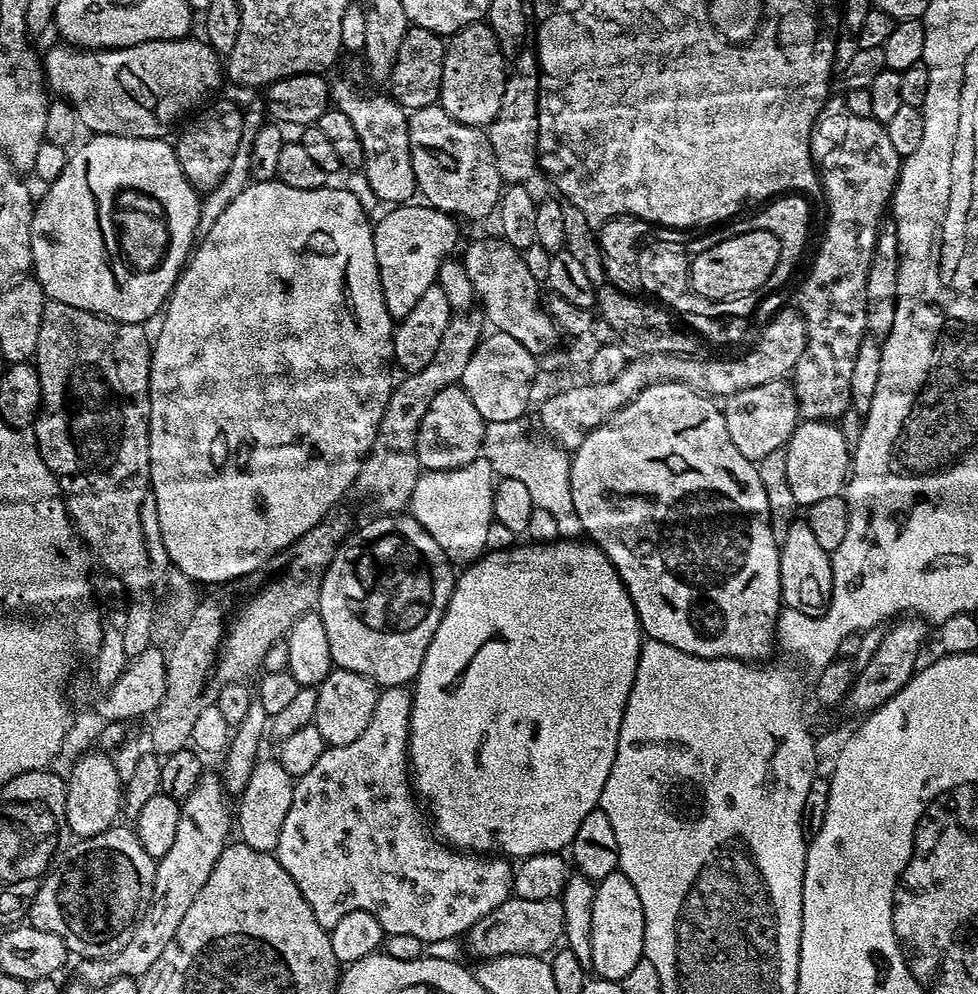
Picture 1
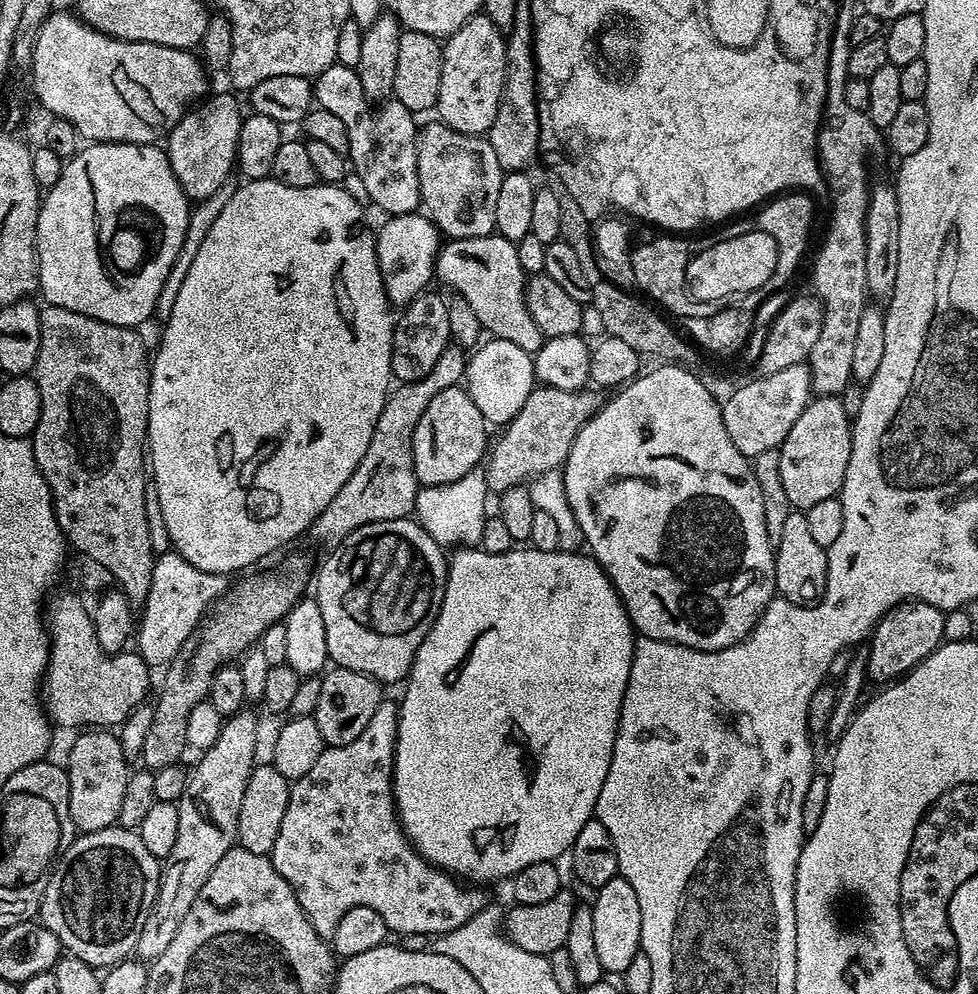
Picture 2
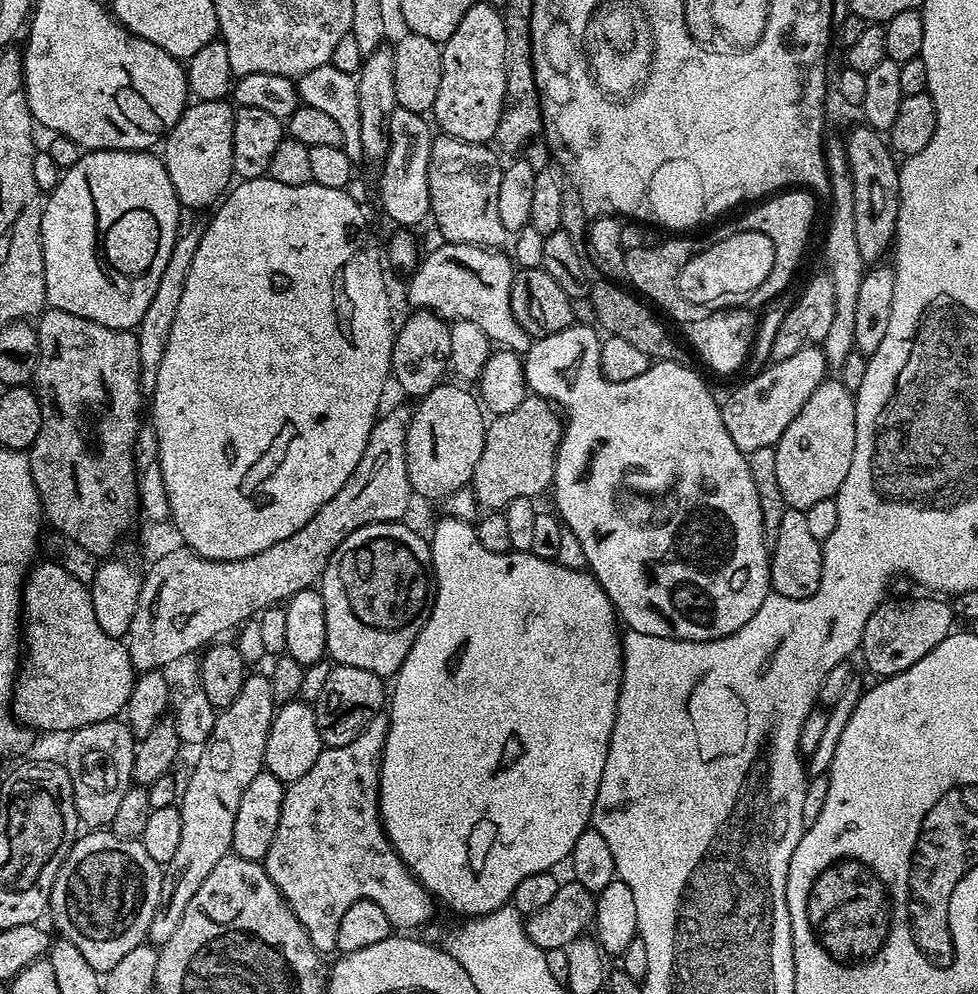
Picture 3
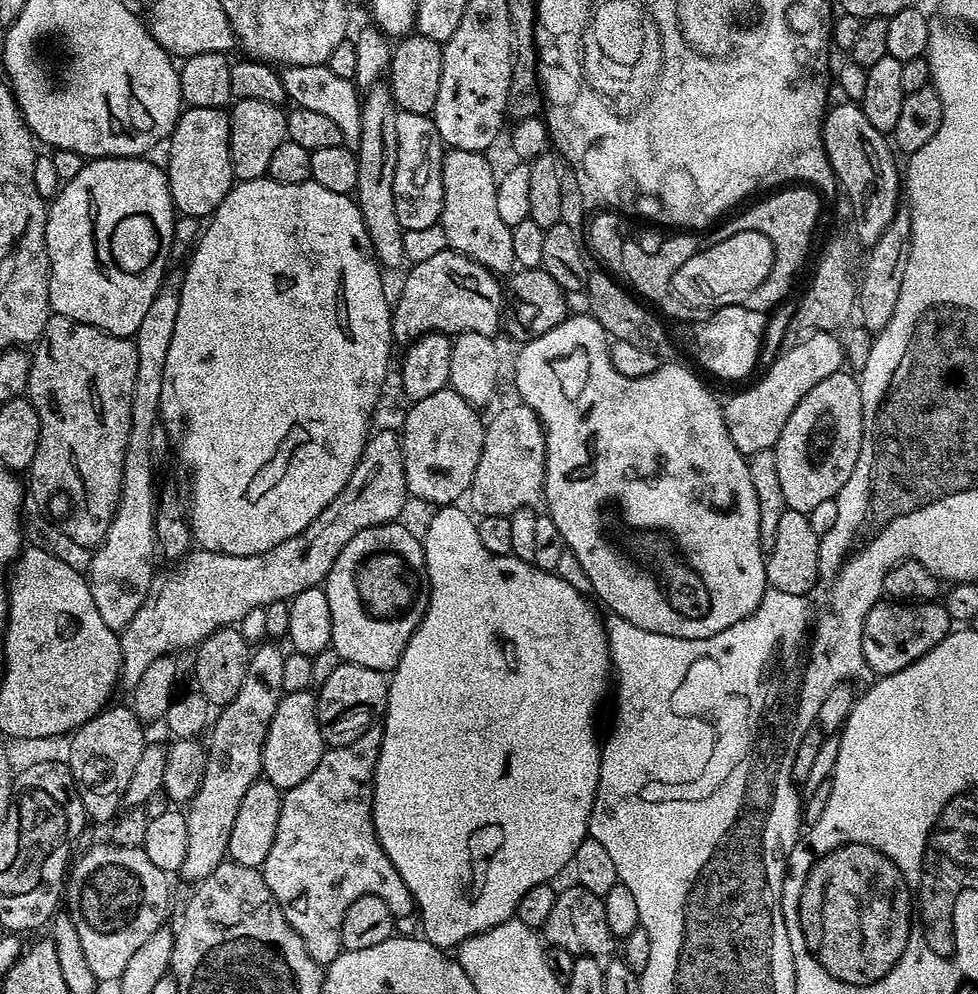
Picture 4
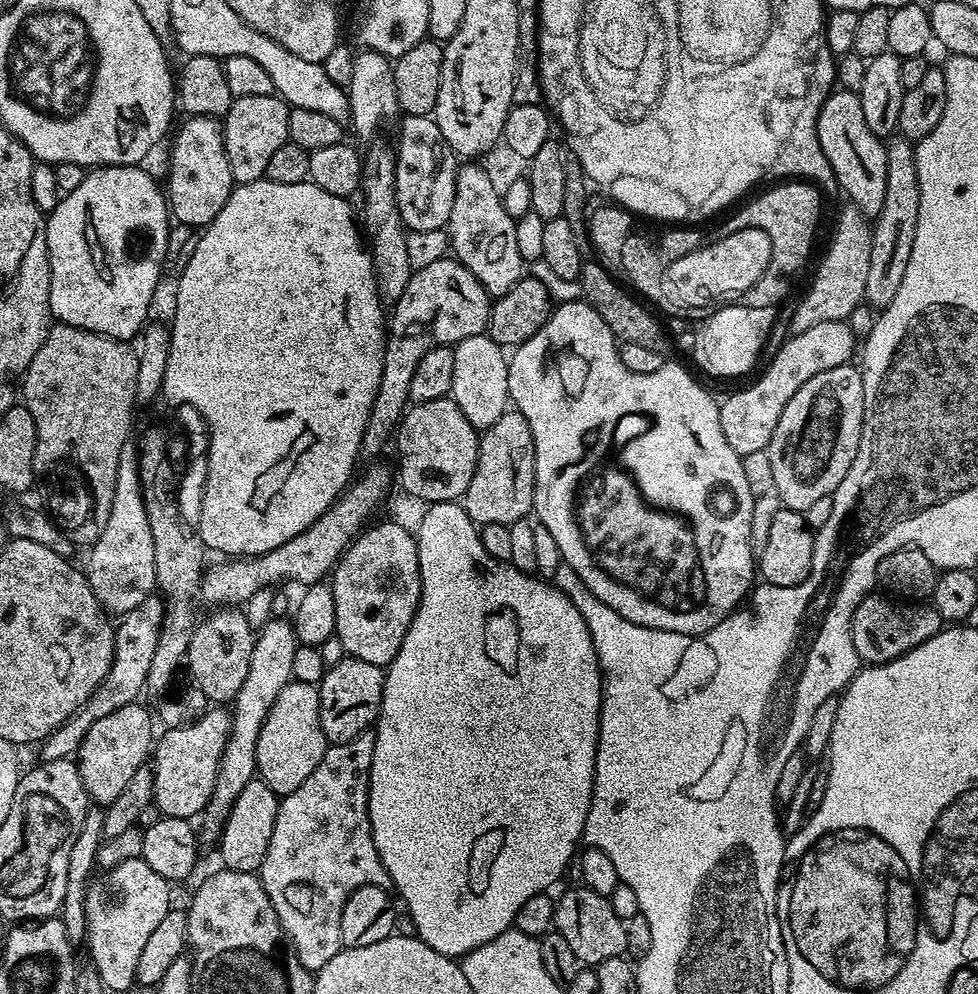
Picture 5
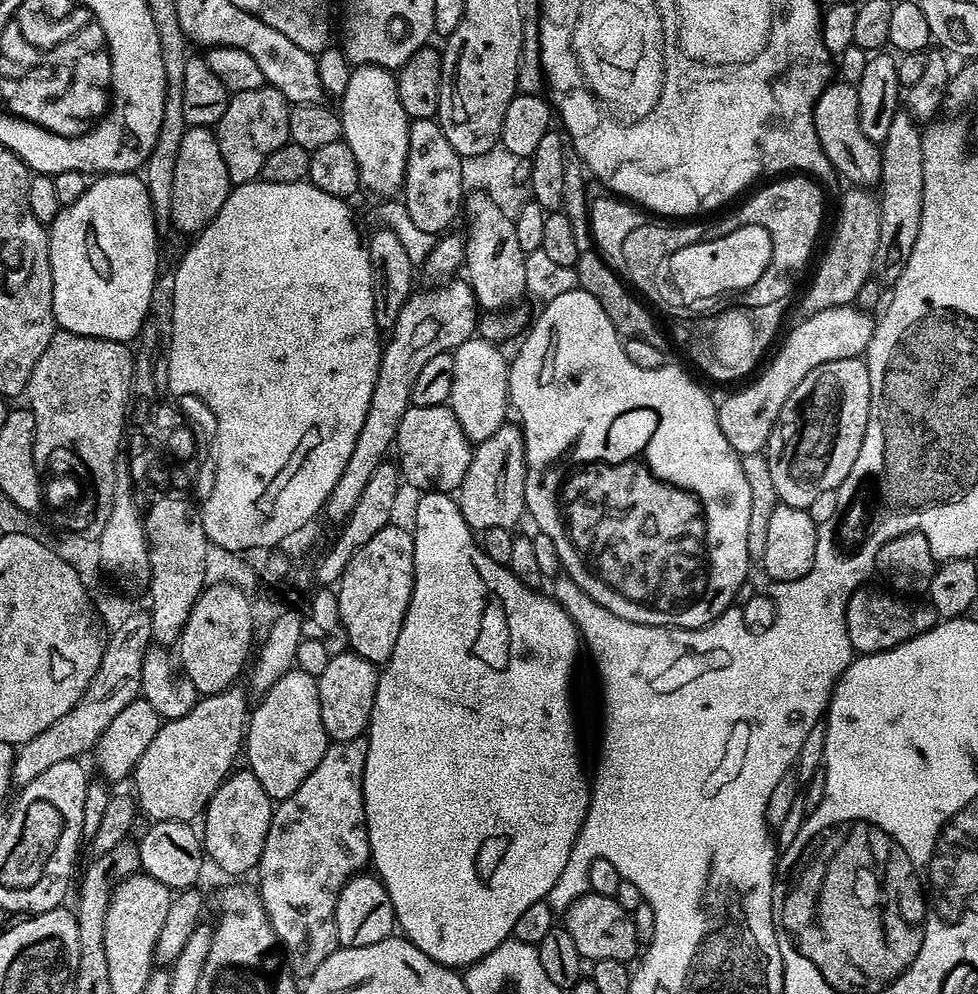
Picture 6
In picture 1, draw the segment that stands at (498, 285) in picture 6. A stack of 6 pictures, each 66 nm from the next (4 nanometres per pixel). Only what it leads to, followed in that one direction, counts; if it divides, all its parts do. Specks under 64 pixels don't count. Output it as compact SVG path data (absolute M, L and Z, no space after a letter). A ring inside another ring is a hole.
M439 103L431 104L425 108L417 108L409 115L408 118L408 133L410 134L410 162L414 166L414 178L416 179L416 187L419 195L422 197L423 203L432 208L437 208L438 211L445 212L448 216L465 220L484 220L488 215L490 217L497 211L497 205L500 202L502 193L502 181L500 179L500 171L498 170L498 162L494 158L494 150L488 141L488 133L483 127L473 126L471 124L463 124L454 118L450 118L450 114L446 114L446 110L440 107Z

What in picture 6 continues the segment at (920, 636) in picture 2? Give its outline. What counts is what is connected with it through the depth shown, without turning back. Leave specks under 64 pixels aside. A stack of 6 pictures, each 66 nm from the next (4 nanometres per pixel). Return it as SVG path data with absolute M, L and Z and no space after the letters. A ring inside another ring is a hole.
M868 587L857 588L846 606L846 630L853 653L885 652L902 642L910 642L910 638L918 638L918 634L926 634L926 630L937 624L936 607L931 602Z

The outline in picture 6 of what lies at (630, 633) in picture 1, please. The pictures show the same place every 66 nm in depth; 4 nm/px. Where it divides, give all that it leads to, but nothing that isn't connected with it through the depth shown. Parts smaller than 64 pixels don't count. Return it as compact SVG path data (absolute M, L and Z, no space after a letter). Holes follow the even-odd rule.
M425 491L421 495L418 502L416 524L412 528L411 534L414 542L414 586L412 587L410 606L406 612L402 630L398 634L398 642L394 642L394 654L390 654L388 663L383 665L380 672L378 694L374 698L374 710L366 733L368 749L366 750L366 770L364 771L364 817L368 827L370 850L372 851L370 864L375 875L379 876L386 886L386 890L390 894L390 902L394 902L394 914L399 931L410 943L418 946L418 950L422 950L422 954L430 954L430 958L434 958L434 962L438 962L447 968L466 970L474 962L486 958L486 954L490 954L490 950L494 950L494 946L498 946L503 940L512 936L514 922L518 922L518 917L527 908L534 906L534 902L547 900L554 882L558 882L562 869L566 867L566 861L570 858L570 850L574 846L574 842L580 838L582 822L588 813L590 772L589 769L588 772L584 769L584 756L580 753L580 728L576 725L576 708L572 705L572 675L576 672L576 655L582 652L582 641L580 631L576 629L576 621L570 618L570 614L566 614L566 610L557 600L553 600L551 595L545 593L543 596L543 591L524 584L513 574L508 565L494 562L494 558L490 558L481 550L477 533L468 525L466 518L462 518L459 503L449 493ZM392 880L404 880L400 884L400 892ZM420 928L424 928L424 933L421 936Z

